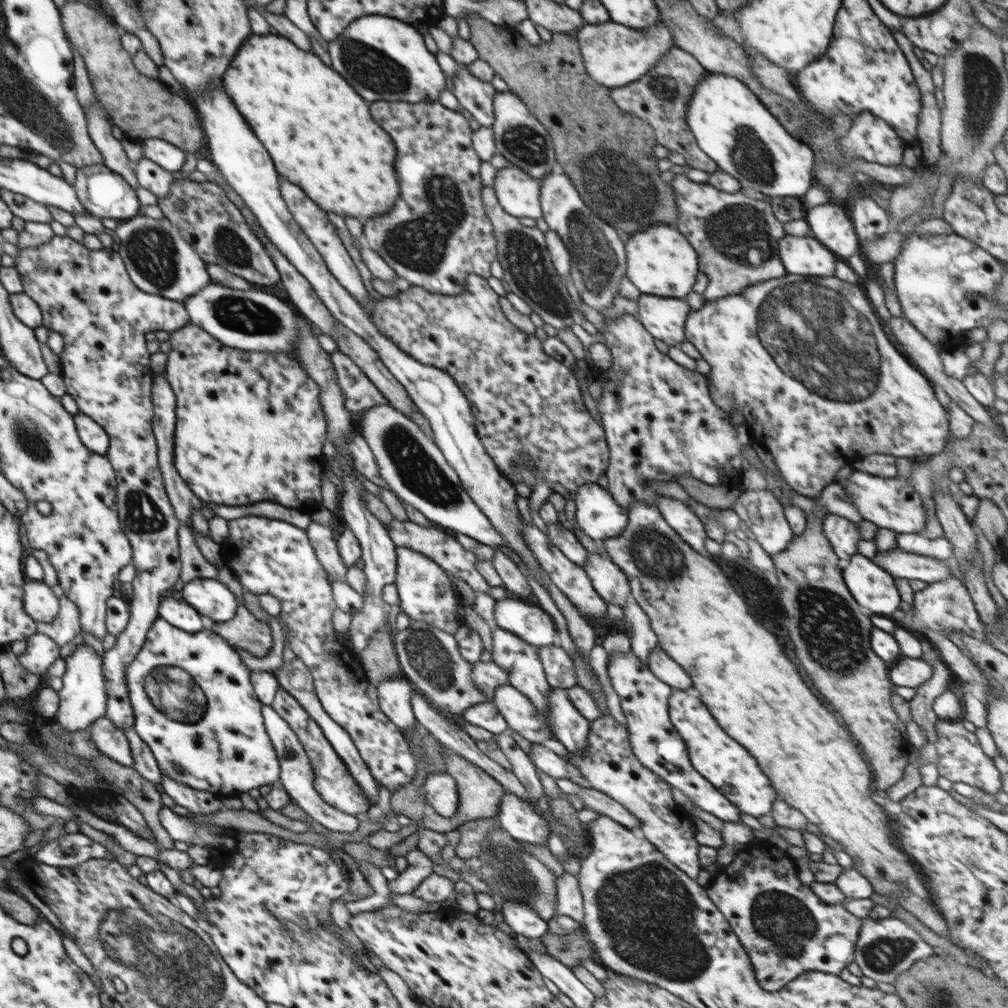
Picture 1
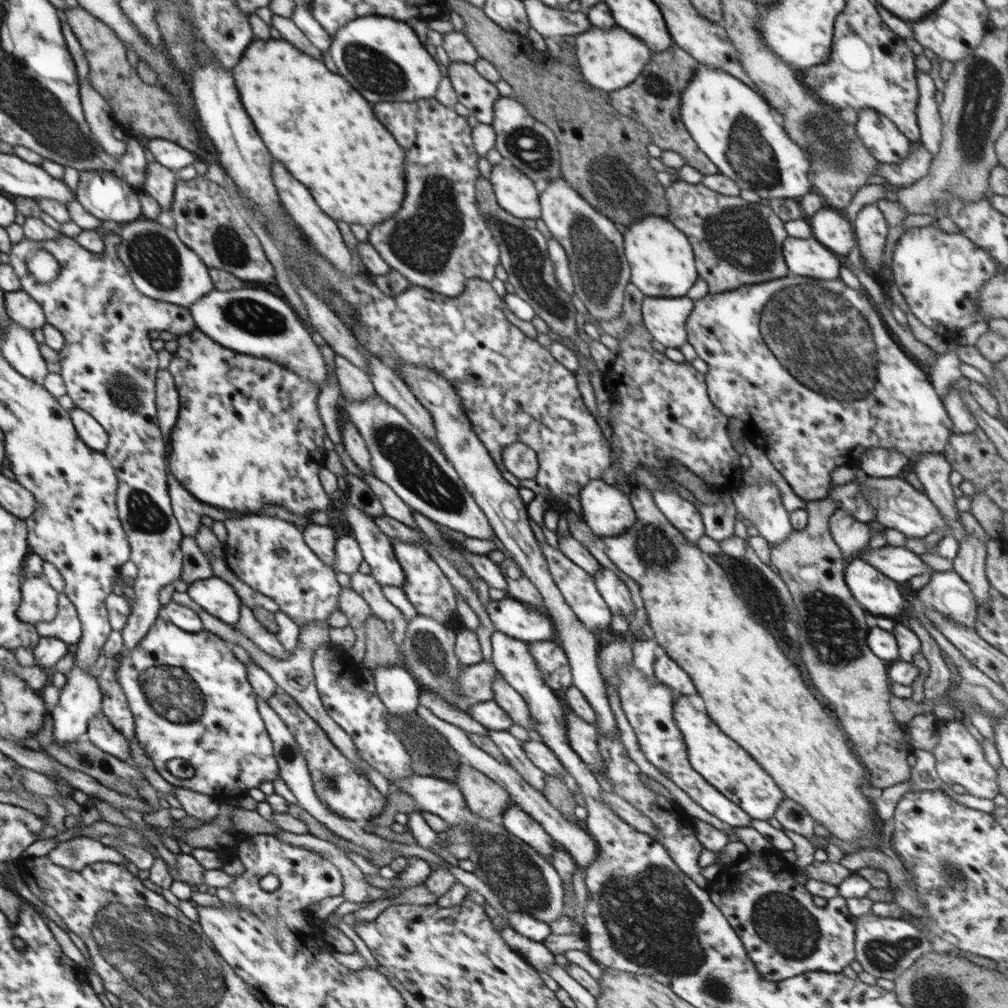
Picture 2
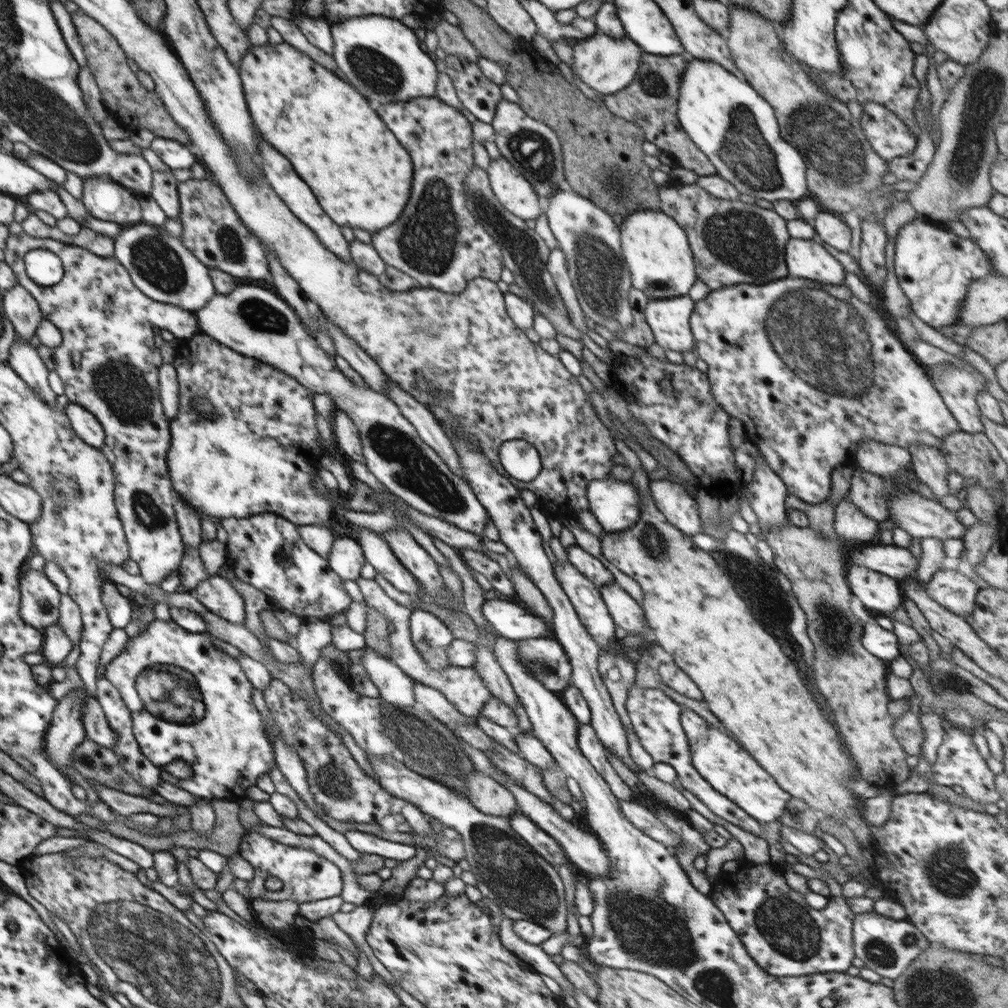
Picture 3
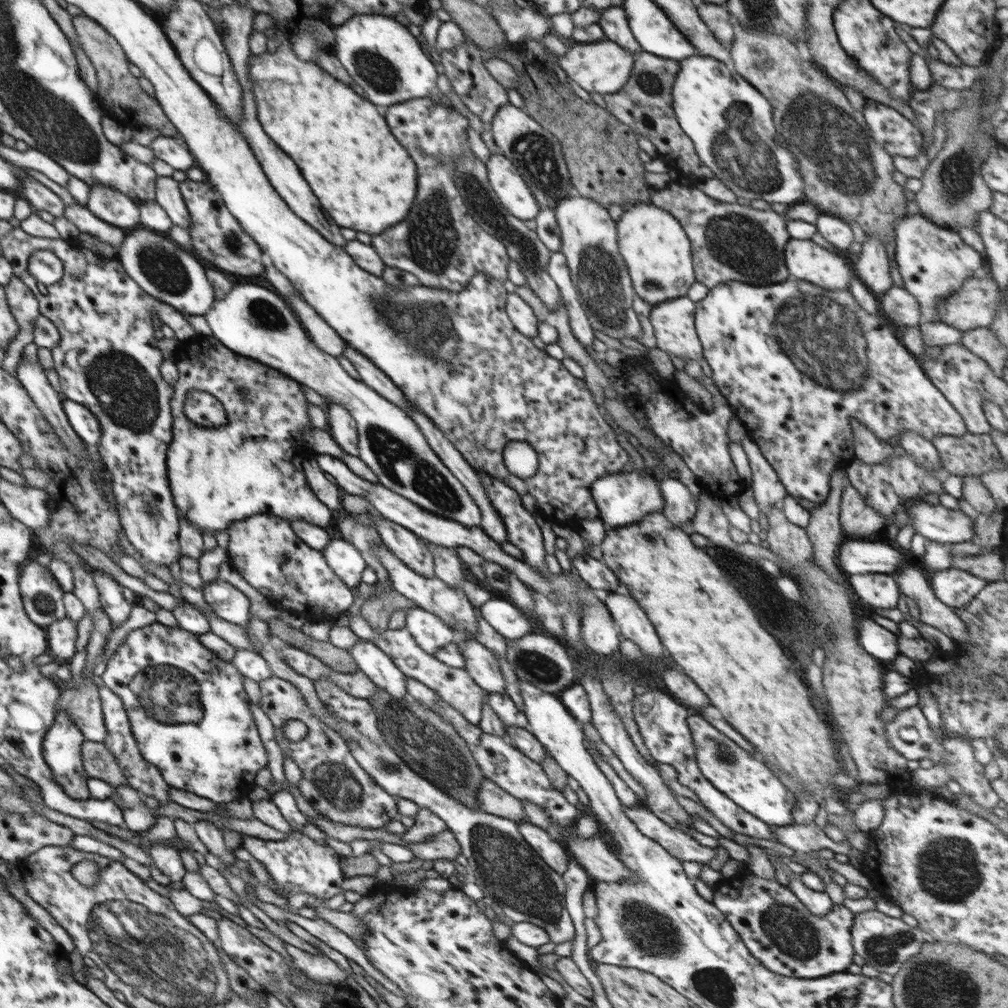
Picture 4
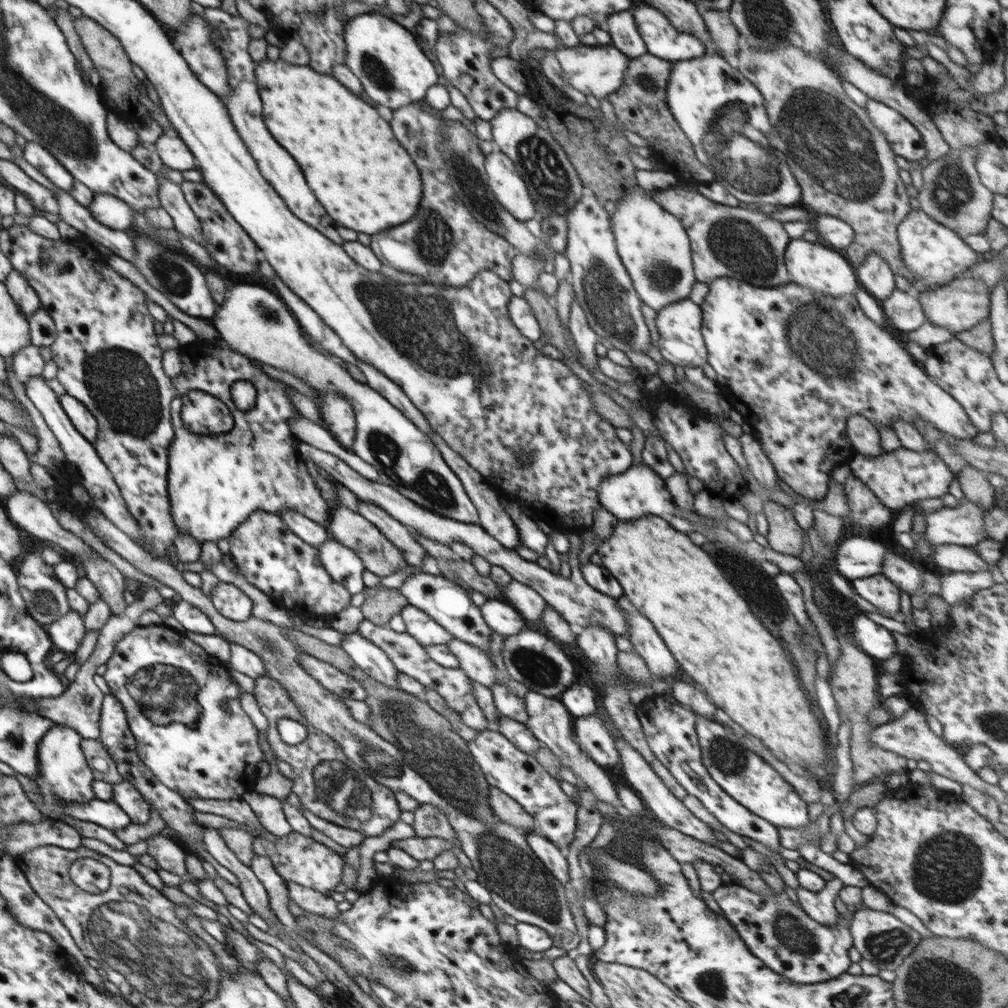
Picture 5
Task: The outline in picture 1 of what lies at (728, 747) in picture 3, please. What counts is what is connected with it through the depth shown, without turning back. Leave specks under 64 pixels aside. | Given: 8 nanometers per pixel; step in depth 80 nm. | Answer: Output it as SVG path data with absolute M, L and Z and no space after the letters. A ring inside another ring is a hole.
M673 688L669 698L669 717L686 743L692 766L742 813L756 818L770 815L772 805L777 800L770 780L758 768L756 760L746 752L746 748L726 736L726 732L716 724L714 716L706 708L700 699L688 694L686 690Z

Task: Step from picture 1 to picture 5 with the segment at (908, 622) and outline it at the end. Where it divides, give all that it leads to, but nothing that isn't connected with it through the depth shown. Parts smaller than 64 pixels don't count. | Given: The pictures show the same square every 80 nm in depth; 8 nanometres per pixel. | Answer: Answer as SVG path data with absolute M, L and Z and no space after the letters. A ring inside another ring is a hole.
M988 569L978 572L940 571L939 595L949 606L978 592L996 585L994 574Z

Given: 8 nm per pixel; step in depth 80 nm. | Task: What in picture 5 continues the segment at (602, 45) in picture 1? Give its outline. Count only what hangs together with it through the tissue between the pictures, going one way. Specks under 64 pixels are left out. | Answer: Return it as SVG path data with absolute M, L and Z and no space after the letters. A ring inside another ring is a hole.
M578 45L575 48L562 47L554 52L556 60L562 69L562 77L566 79L566 83L570 87L575 88L578 92L588 96L594 96L599 101L606 99L609 94L616 92L624 82L630 58L626 54L620 52L613 45L605 45L604 47L590 47Z

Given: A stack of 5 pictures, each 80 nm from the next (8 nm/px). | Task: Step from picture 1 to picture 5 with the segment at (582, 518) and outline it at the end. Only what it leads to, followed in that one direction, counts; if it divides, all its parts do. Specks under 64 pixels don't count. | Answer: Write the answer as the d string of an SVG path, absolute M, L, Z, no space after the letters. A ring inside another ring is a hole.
M644 462L638 465L633 464L622 474L602 480L599 486L599 502L608 509L617 522L636 520L646 515L676 516L676 510L679 508L673 501L673 496L667 489L663 478Z

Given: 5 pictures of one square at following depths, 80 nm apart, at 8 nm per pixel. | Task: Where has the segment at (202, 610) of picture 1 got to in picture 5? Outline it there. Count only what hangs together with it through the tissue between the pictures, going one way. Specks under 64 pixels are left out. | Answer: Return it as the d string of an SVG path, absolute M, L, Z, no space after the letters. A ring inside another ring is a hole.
M219 582L212 593L210 600L222 616L236 622L244 622L252 612L252 600L234 584Z

